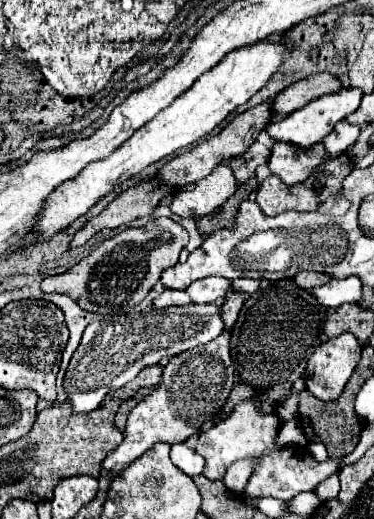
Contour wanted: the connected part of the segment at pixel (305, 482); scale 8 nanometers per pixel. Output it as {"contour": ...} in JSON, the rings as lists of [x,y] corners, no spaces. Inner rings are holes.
{"contour":[[[243,400],[239,402],[231,414],[223,420],[219,420],[213,428],[205,430],[199,434],[195,450],[207,460],[203,474],[211,480],[223,478],[227,468],[243,458],[255,458],[259,460],[255,464],[255,472],[251,474],[245,494],[251,498],[279,498],[279,500],[289,500],[293,496],[297,496],[303,490],[315,490],[315,486],[319,486],[325,478],[329,478],[331,474],[337,474],[341,468],[341,460],[343,458],[327,458],[325,462],[317,462],[307,448],[291,448],[291,446],[283,446],[279,448],[275,444],[279,428],[281,428],[281,418],[271,412],[263,412],[261,408],[261,400]]]}

